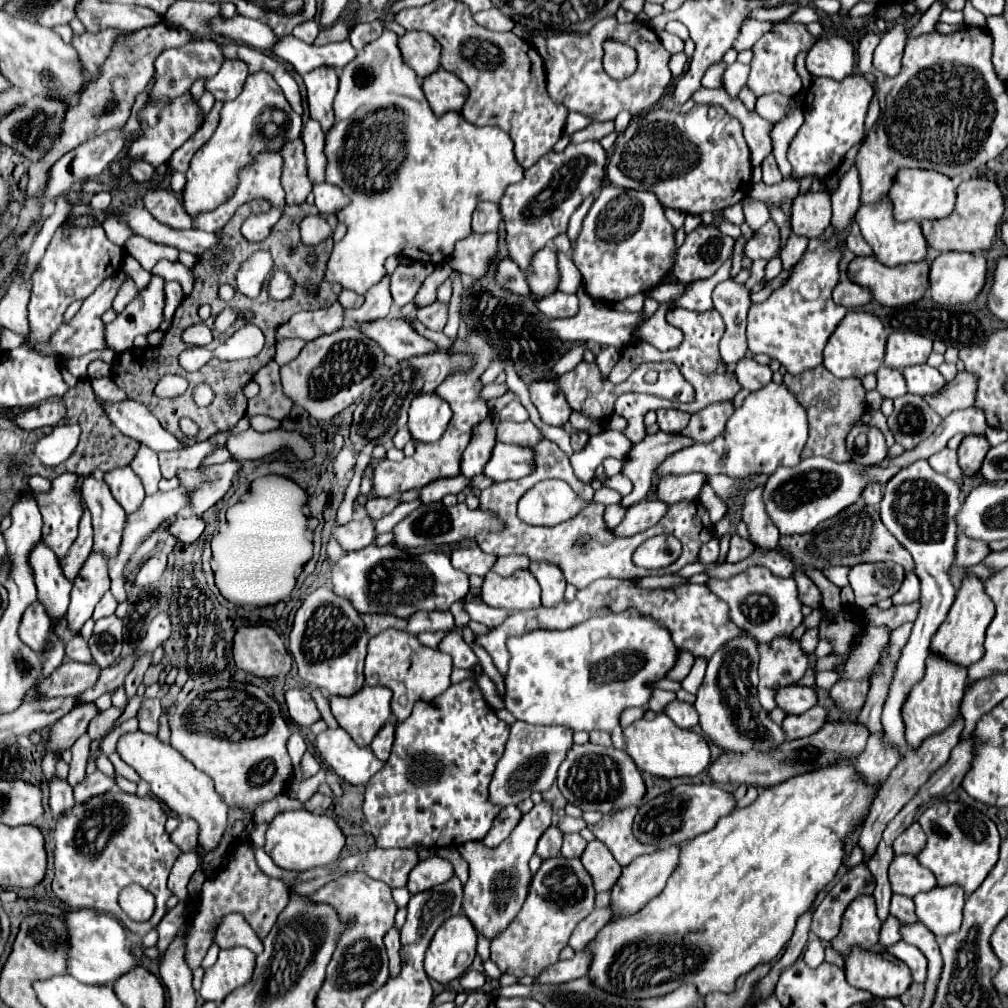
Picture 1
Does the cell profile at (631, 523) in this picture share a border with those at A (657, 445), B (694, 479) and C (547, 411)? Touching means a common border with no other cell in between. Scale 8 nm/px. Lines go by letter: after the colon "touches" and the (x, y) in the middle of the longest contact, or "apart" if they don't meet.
A: touches (635, 503)
B: touches (662, 501)
C: apart

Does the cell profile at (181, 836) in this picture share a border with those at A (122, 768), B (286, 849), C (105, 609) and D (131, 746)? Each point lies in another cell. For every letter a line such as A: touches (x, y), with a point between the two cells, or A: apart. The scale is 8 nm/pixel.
A: apart
B: apart
C: apart
D: touches (198, 828)

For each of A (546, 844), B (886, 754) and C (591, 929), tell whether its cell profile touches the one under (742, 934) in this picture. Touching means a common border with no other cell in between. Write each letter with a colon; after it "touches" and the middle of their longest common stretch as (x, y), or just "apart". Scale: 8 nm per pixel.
A: apart
B: touches (855, 767)
C: touches (597, 933)

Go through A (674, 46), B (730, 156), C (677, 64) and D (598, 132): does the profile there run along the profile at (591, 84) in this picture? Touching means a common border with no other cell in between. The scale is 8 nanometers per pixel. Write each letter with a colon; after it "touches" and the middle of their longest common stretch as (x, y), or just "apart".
A: touches (662, 44)
B: touches (645, 109)
C: touches (669, 69)
D: touches (601, 121)

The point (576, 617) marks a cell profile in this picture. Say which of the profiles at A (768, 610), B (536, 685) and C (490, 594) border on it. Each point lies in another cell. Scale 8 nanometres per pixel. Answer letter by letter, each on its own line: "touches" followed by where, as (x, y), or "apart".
A: touches (728, 608)
B: touches (587, 620)
C: touches (526, 609)

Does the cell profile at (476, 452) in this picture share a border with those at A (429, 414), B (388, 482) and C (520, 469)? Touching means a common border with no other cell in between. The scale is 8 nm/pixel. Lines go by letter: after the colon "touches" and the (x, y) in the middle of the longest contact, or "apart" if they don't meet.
A: apart
B: touches (469, 441)
C: touches (489, 457)

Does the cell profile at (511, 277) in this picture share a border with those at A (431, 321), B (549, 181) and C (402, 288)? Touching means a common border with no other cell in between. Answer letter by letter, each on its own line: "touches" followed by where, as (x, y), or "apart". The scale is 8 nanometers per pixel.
A: apart
B: touches (516, 263)
C: apart

